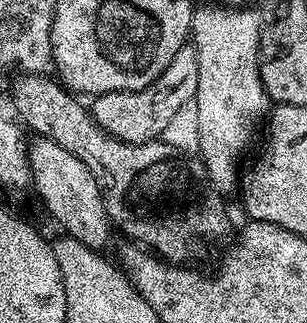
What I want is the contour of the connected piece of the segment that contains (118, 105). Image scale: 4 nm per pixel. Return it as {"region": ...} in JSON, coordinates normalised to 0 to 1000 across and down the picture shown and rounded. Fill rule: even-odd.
{"region":[[[606,142],[583,155],[583,167],[570,167],[544,217],[531,217],[531,229],[518,229],[492,266],[436,285],[352,285],[313,300],[296,322],[303,372],[339,409],[358,409],[401,440],[476,446],[541,418],[534,409],[547,402],[550,381],[586,353],[590,331],[638,300],[645,266],[642,152]]]}

